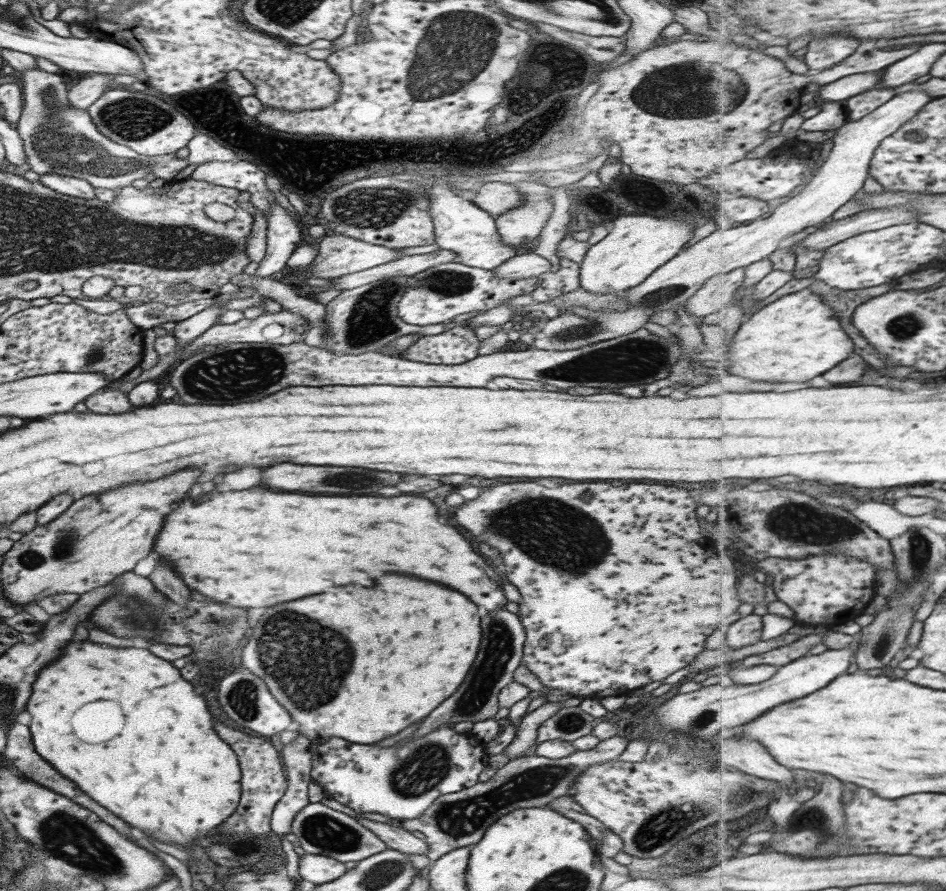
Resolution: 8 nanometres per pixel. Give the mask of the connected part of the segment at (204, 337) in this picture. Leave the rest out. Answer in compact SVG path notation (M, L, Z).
M280 310L273 314L261 313L259 316L252 318L240 319L232 324L216 323L210 326L197 337L189 346L185 346L185 354L193 355L202 350L204 346L216 346L221 344L235 344L235 343L251 343L253 344L279 344L279 346L287 346L287 344L293 344L293 342L301 342L304 340L306 332L309 330L306 320L298 314L291 314L286 310Z

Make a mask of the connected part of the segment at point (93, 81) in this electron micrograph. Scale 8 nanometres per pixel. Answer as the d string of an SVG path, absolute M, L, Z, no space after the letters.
M93 74L93 76L83 76L83 78L67 91L69 104L73 108L83 109L95 102L112 82L112 74Z

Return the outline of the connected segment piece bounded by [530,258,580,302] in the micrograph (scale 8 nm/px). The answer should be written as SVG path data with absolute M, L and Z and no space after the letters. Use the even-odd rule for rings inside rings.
M559 258L559 268L555 272L547 271L536 276L536 287L530 292L532 300L547 302L561 294L577 290L580 287L577 283L578 272L576 262Z

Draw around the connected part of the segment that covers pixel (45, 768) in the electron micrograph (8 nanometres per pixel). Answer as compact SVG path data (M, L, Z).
M13 721L9 725L9 728L6 730L5 746L3 747L1 754L10 758L13 766L21 773L25 773L27 778L35 780L40 786L52 790L61 796L65 796L65 798L72 800L75 804L81 805L83 808L89 810L89 812L95 812L95 815L99 817L99 820L103 820L105 824L113 826L123 838L127 838L127 841L131 840L131 842L133 842L133 838L131 838L131 828L129 828L123 820L119 820L119 818L113 816L111 812L103 810L97 802L93 802L89 796L85 796L85 793L81 792L81 790L73 784L72 780L67 780L67 778L61 776L61 774L59 774L59 772L57 772L48 762L45 762L45 759L40 754L35 752L31 736L29 736L29 732L27 732L27 726L20 724L17 721Z

